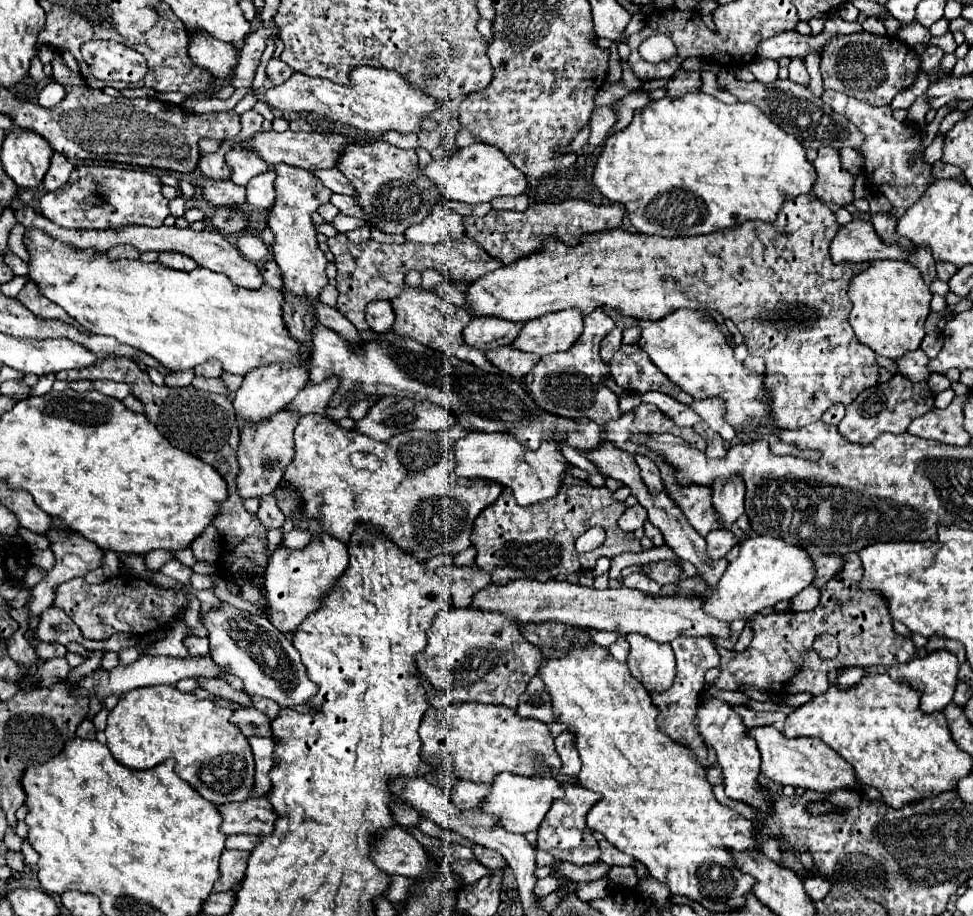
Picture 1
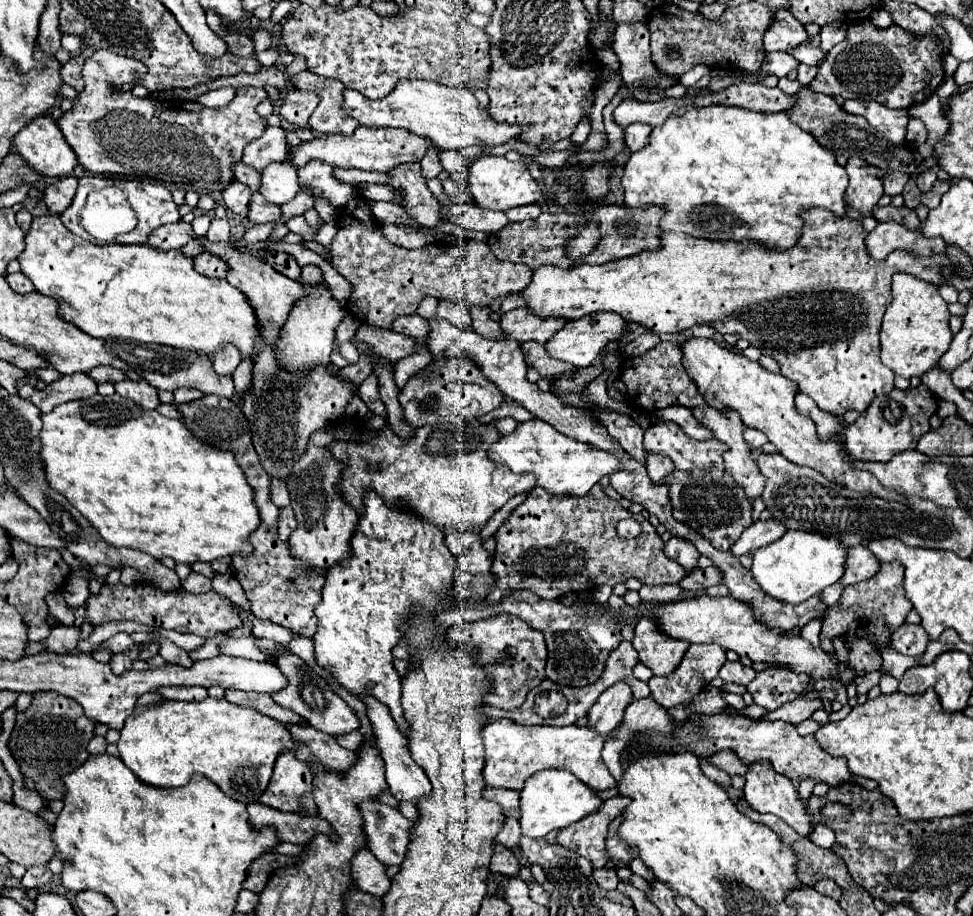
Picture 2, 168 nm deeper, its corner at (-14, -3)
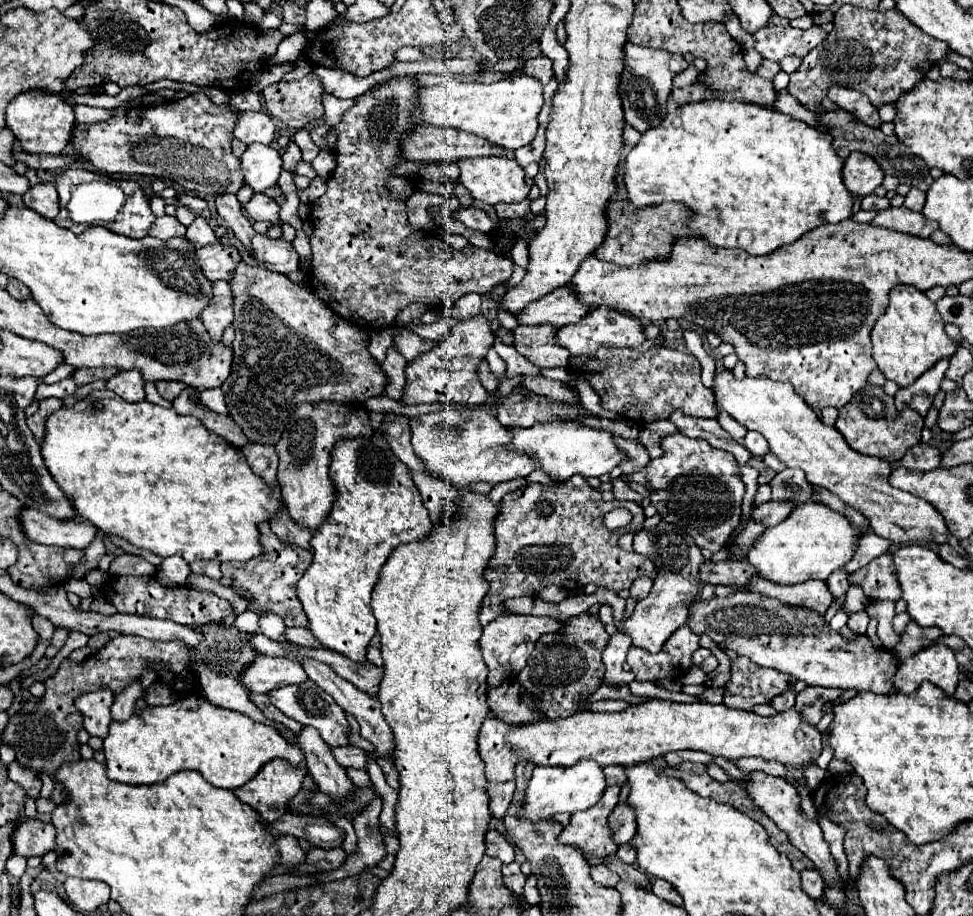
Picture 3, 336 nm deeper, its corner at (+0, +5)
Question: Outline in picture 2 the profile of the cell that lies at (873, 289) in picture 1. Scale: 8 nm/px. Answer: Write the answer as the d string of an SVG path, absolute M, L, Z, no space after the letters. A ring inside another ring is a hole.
M906 273L892 275L892 303L888 305L880 327L880 357L896 375L910 379L930 371L948 351L952 333L948 327L950 311L940 297L938 287Z

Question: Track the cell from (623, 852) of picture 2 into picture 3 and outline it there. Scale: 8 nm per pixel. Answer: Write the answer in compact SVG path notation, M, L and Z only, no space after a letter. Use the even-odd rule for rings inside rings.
M628 801L616 805L614 813L610 815L610 827L612 827L612 831L614 831L614 839L616 839L620 845L632 841L638 825L636 825L636 813L634 813L634 809L630 807Z

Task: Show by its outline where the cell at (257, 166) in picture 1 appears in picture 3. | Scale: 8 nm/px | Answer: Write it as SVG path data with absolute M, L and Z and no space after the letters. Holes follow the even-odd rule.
M244 111L238 115L238 123L234 127L234 137L242 143L264 143L270 145L274 141L274 121L264 111Z

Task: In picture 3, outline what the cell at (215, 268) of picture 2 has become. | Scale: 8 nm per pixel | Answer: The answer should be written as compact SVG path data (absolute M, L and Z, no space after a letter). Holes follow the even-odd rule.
M206 245L198 249L198 261L202 265L204 275L210 281L224 279L230 281L236 265L242 261L240 253L232 245Z

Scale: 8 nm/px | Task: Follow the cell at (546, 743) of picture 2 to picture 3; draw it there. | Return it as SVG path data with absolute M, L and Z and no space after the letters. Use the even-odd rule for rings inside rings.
M650 699L620 713L578 711L566 719L542 719L520 727L510 727L494 717L488 717L482 723L478 737L478 751L486 763L486 777L488 781L498 783L514 779L514 765L520 759L530 759L536 765L566 767L586 757L598 761L602 767L608 767L636 765L680 749L722 755L732 761L740 757L762 757L780 761L788 767L800 767L818 759L822 753L822 733L816 725L802 721L802 715L796 709L786 709L774 717L760 717L756 713L734 711L722 703L672 703Z

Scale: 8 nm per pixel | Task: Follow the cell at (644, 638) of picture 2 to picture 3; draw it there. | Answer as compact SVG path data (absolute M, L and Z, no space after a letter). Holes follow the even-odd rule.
M660 521L654 529L638 531L634 535L634 551L646 555L656 565L658 575L650 595L636 603L632 617L622 621L620 629L626 629L626 633L632 637L632 643L640 649L658 653L670 633L674 633L674 629L684 625L688 619L688 601L700 593L700 565L704 563L704 557L686 531L666 521Z

